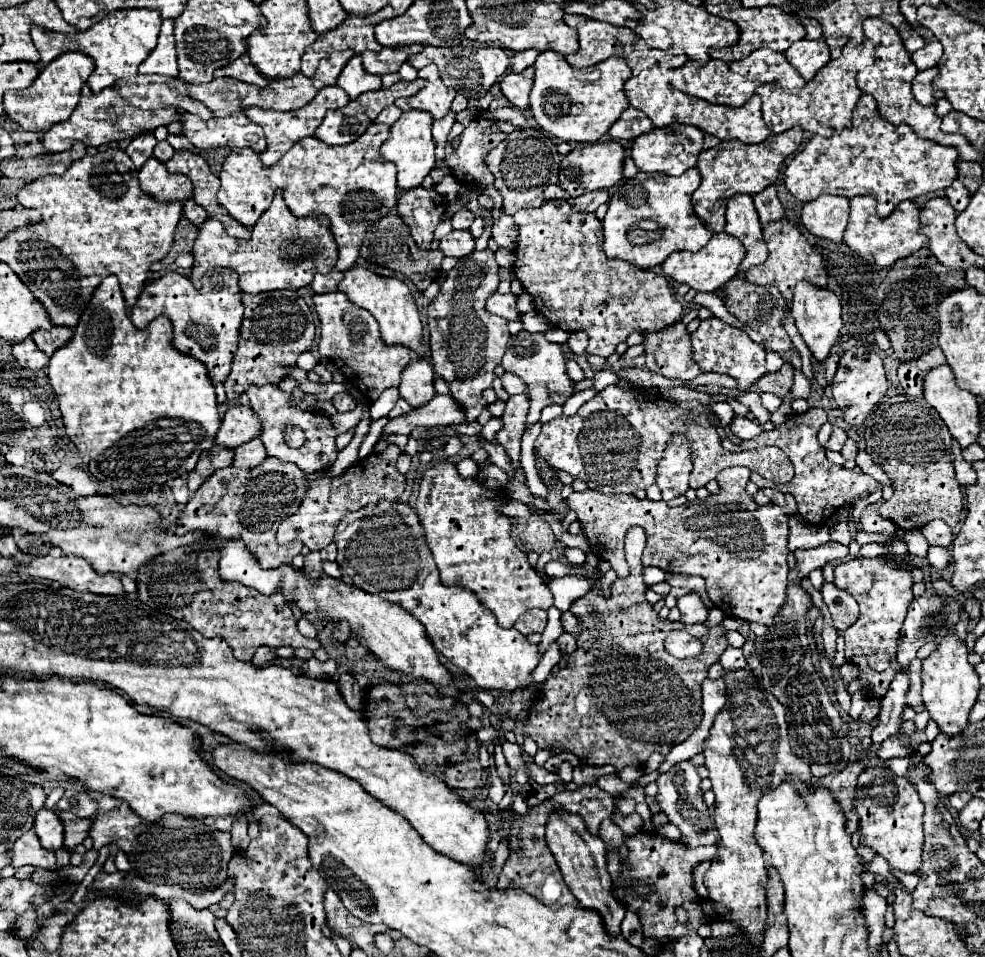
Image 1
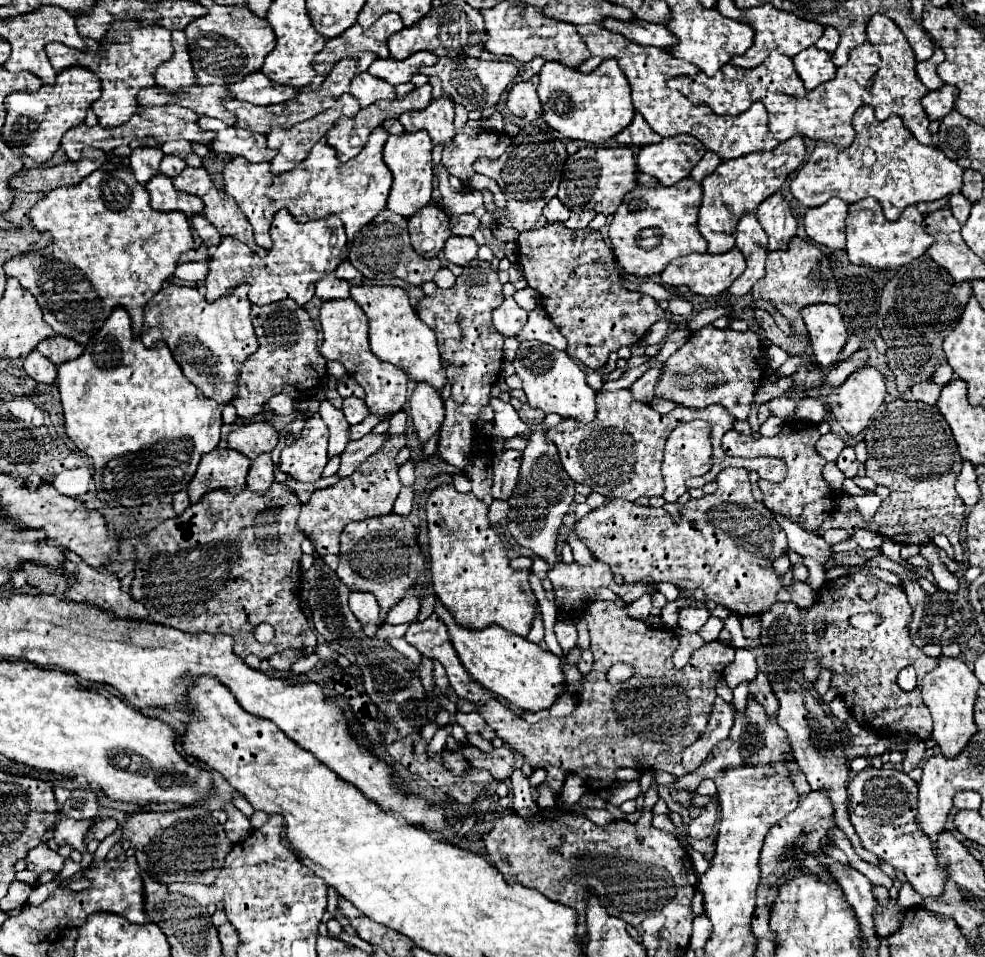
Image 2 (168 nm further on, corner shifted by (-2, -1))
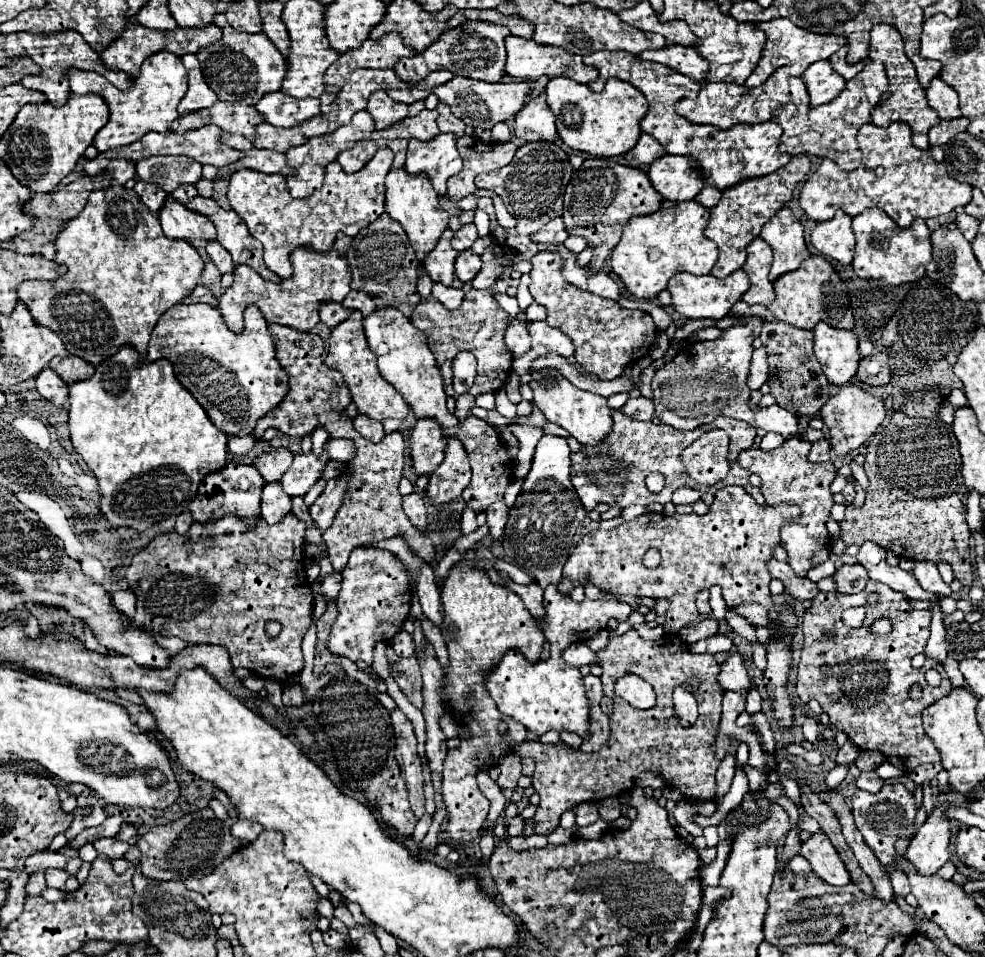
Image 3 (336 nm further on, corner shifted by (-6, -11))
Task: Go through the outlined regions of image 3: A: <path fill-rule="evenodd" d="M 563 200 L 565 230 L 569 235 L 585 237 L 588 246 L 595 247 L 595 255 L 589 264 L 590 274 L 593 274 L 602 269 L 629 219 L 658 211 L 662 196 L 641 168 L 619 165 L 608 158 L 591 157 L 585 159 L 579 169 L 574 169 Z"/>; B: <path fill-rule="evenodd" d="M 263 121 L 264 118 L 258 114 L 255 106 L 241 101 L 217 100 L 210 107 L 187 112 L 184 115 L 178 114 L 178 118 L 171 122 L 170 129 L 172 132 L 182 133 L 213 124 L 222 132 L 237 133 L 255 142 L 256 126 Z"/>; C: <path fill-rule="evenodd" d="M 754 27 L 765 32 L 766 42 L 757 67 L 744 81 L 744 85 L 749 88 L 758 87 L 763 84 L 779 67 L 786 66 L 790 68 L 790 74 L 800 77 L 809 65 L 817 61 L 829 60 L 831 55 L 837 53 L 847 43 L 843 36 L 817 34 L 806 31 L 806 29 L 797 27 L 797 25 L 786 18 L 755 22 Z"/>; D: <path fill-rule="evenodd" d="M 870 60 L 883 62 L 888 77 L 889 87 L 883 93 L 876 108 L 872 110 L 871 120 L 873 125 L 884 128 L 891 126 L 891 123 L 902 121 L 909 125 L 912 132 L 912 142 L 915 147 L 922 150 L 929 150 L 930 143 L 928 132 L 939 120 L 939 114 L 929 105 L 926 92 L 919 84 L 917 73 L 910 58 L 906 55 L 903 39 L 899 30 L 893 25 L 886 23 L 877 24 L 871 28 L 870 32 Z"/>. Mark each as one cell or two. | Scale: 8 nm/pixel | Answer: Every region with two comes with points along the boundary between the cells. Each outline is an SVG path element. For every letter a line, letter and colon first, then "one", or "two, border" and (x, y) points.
A: one
B: one
C: one
D: one

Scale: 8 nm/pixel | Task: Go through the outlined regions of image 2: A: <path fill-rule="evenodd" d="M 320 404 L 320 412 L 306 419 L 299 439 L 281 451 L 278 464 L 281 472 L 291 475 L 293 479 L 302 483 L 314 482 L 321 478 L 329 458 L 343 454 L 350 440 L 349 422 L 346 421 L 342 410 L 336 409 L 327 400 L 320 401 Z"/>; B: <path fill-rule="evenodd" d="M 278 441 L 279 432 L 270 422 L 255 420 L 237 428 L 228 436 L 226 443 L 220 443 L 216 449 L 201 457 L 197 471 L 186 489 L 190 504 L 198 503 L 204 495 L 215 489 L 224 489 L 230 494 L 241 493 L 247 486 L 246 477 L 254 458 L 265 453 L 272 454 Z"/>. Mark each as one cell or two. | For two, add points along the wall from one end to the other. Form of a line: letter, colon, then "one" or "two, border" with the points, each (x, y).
A: two, border (319, 413), (320, 418), (328, 428), (329, 436), (326, 453), (330, 457)
B: two, border (224, 443), (238, 450), (252, 460)

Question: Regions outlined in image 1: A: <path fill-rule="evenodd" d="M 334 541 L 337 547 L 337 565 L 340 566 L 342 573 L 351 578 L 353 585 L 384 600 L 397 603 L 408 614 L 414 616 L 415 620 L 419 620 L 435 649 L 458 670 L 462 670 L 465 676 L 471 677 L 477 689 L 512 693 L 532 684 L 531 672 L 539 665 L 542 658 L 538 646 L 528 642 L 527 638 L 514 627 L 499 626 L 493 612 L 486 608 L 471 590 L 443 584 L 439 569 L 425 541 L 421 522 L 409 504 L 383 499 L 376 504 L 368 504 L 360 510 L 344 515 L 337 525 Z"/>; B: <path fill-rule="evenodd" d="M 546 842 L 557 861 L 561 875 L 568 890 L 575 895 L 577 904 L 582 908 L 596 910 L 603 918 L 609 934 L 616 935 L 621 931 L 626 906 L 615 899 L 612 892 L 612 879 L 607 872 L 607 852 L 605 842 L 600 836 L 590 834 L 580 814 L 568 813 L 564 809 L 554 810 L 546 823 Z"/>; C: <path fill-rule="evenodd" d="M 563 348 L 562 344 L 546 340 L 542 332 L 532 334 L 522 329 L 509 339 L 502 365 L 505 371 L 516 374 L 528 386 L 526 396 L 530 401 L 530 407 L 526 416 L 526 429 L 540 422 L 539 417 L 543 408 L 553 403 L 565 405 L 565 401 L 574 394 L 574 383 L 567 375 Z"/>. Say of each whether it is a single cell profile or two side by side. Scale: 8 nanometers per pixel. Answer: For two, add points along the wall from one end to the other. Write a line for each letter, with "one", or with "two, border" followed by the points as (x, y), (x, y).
A: one
B: one
C: one

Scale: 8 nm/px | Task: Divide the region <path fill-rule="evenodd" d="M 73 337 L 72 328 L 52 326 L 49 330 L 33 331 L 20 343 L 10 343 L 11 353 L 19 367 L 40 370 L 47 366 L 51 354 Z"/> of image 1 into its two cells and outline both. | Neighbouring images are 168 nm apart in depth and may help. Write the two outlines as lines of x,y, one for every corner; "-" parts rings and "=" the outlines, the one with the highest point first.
54,325
49,330
39,329
39,331
33,331
30,337
47,357
51,357
51,354
54,354
57,348
62,348
66,342
71,340
73,330
72,328
=
31,337
20,343
10,343
11,353
17,359
19,367
40,370
47,366
50,357
36,346

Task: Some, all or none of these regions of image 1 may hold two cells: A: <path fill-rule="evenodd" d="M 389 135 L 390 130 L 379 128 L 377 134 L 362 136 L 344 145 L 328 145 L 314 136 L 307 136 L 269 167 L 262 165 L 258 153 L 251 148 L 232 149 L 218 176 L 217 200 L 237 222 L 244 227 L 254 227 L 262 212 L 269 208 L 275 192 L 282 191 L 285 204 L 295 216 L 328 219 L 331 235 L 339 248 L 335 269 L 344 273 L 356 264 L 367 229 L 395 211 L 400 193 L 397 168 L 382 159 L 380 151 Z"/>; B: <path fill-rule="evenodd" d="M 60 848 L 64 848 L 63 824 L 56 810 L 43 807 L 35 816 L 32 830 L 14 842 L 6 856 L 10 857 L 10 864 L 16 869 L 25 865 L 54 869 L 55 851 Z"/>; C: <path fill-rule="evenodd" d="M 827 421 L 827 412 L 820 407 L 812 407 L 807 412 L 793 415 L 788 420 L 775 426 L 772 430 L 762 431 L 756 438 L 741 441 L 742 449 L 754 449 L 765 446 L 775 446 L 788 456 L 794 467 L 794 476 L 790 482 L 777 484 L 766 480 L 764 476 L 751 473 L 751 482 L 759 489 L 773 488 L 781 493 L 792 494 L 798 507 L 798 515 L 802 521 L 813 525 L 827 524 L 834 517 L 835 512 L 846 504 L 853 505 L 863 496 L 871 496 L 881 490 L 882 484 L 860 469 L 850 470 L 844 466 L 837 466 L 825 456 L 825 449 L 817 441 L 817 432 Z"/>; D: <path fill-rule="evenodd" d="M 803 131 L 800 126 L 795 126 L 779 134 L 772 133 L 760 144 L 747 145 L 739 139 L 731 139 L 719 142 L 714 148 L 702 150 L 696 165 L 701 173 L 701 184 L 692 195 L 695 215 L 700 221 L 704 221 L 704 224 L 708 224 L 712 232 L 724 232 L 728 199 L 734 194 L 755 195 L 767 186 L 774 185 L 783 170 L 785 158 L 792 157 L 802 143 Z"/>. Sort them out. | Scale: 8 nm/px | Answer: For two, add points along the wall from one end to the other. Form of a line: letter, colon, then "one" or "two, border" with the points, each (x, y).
A: one
B: two, border (32, 830), (44, 848), (54, 851)
C: one
D: one

